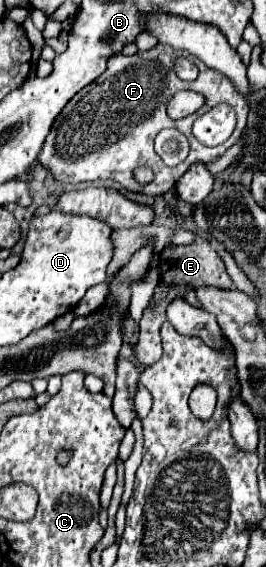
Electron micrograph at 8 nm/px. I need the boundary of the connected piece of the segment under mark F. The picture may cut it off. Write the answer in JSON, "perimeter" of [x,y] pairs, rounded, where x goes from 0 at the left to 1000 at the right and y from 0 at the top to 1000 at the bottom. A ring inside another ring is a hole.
{"perimeter":[[[598,76],[568,90],[523,90],[500,101],[470,101],[470,97],[417,101],[402,125],[365,143],[350,143],[350,150],[327,150],[320,157],[305,157],[244,185],[244,192],[214,203],[214,210],[199,217],[199,231],[169,245],[169,256],[154,259],[139,287],[154,287],[169,298],[184,298],[199,316],[229,319],[229,323],[425,316],[477,337],[583,347],[583,344],[613,344],[635,333],[650,333],[650,326],[673,319],[673,312],[726,287],[741,287],[741,284],[778,287],[778,284],[808,280],[816,273],[846,270],[868,256],[883,254],[906,231],[921,228],[929,203],[936,203],[936,178],[921,175],[921,168],[906,168],[891,160],[883,164],[853,160],[853,136],[816,125],[793,125],[763,108],[748,108],[733,101],[726,101],[726,108],[748,118],[748,136],[726,146],[680,143],[673,136],[658,136],[650,122],[643,122],[658,101],[673,101],[673,90],[658,90],[650,83],[613,79],[613,76]],[[680,157],[711,157],[711,160],[763,168],[771,182],[726,203],[650,213],[628,206],[620,185],[643,175],[643,168]],[[831,178],[883,192],[891,224],[883,224],[876,238],[861,242],[861,249],[846,249],[838,256],[771,259],[718,238],[718,220],[748,203],[763,203],[771,196],[786,196],[793,189],[808,189]],[[620,224],[658,224],[658,228],[688,231],[718,252],[711,277],[658,295],[628,295],[575,263],[583,238]],[[523,291],[553,291],[583,305],[575,323],[560,323],[538,333],[500,316],[500,298]]]}

